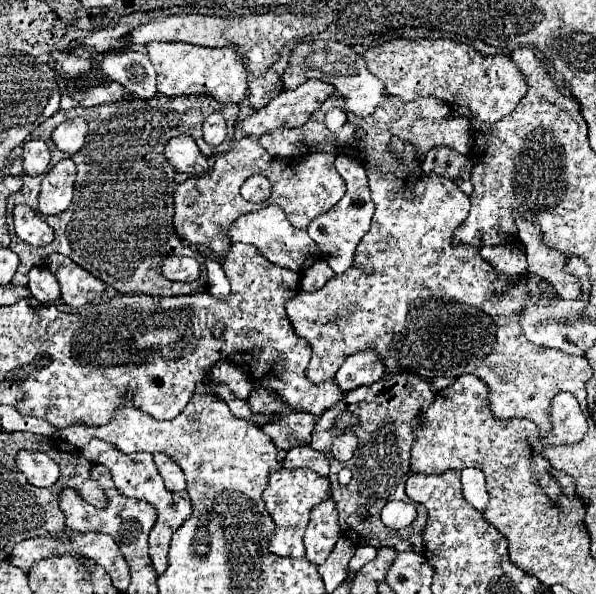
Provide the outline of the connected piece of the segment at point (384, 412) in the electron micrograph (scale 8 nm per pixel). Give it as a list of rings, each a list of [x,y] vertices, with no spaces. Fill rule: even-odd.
[[[395,374],[385,376],[383,380],[355,388],[353,392],[347,392],[341,402],[331,406],[321,414],[321,418],[315,422],[315,428],[311,432],[311,448],[323,452],[329,458],[331,482],[331,494],[337,502],[339,510],[339,526],[345,538],[349,538],[355,546],[373,546],[383,548],[391,546],[397,552],[413,550],[417,554],[423,554],[423,540],[421,532],[415,532],[413,528],[407,530],[391,530],[381,522],[381,510],[387,504],[387,500],[409,500],[405,494],[405,482],[409,476],[409,450],[413,446],[413,428],[417,428],[425,418],[425,408],[433,402],[435,392],[431,390],[431,382],[421,380],[415,374]],[[343,412],[353,412],[359,422],[353,426],[355,434],[361,438],[359,448],[355,450],[355,456],[349,462],[339,462],[331,455],[331,445],[335,438],[335,420]],[[341,468],[349,468],[353,472],[353,478],[347,486],[341,486],[337,482],[337,472]],[[359,508],[367,510],[367,516],[359,514]]]

